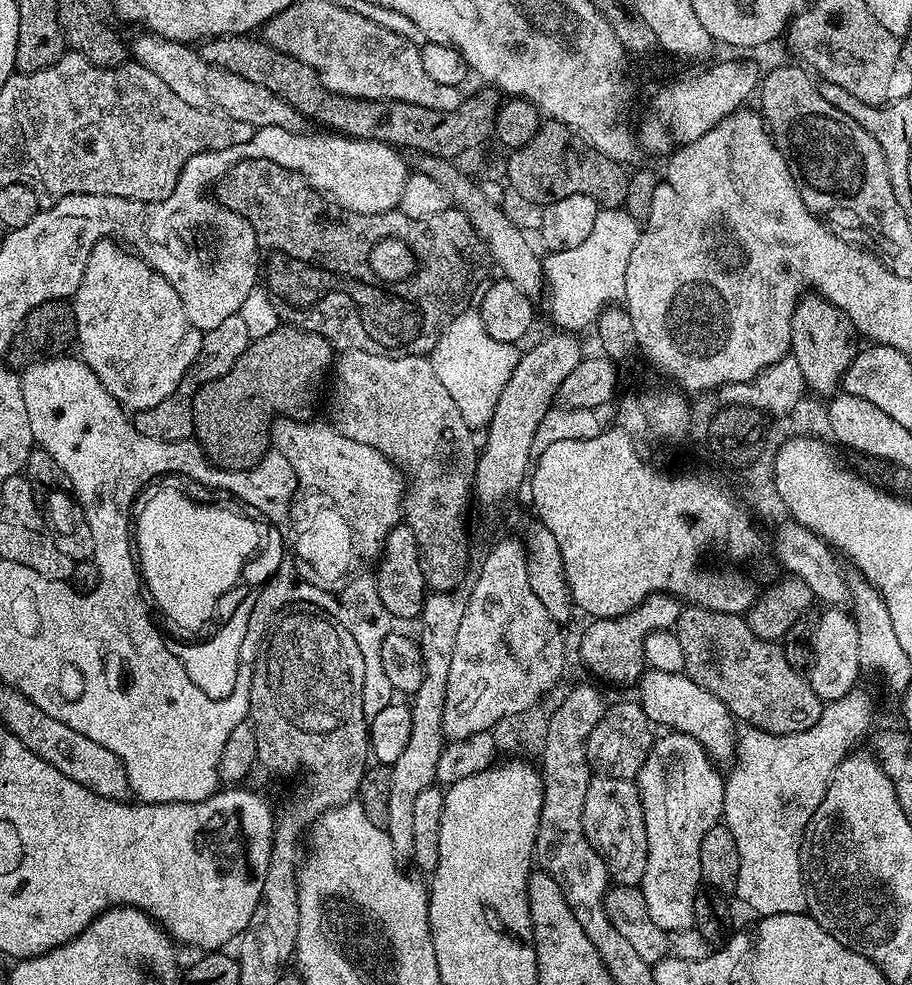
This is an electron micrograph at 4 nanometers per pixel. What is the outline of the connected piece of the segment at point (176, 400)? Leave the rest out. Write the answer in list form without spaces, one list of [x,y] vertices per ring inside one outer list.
[[[239,314],[226,318],[214,330],[203,333],[200,342],[198,358],[190,366],[190,370],[182,378],[178,390],[158,402],[158,406],[139,409],[131,417],[132,424],[146,438],[154,438],[162,442],[178,442],[179,440],[191,440],[194,436],[194,418],[192,417],[192,399],[202,385],[211,380],[222,378],[242,358],[242,354],[248,349],[250,337],[247,334],[246,325]]]

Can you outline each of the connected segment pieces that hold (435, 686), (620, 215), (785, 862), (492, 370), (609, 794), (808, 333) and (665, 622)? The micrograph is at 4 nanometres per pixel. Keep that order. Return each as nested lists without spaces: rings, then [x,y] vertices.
[[[460,590],[451,592],[429,591],[424,598],[424,608],[419,614],[420,624],[420,657],[424,663],[424,677],[418,690],[411,693],[410,738],[398,762],[391,764],[389,790],[389,824],[388,837],[394,846],[397,857],[408,858],[414,846],[414,826],[410,823],[410,810],[414,810],[414,801],[422,790],[437,783],[436,771],[438,758],[442,754],[446,737],[442,730],[442,710],[446,698],[446,678],[450,678],[450,658],[454,658],[454,642],[458,625],[462,623],[462,614],[466,614],[468,597]]]
[[[601,208],[598,219],[590,229],[590,235],[583,242],[561,252],[549,251],[543,257],[544,283],[546,285],[546,297],[552,303],[552,320],[557,329],[580,334],[583,328],[591,329],[600,318],[600,313],[613,302],[624,299],[624,287],[626,286],[626,262],[630,262],[630,253],[638,242],[641,225],[634,218],[630,218],[627,210],[622,208]]]
[[[863,686],[851,688],[840,700],[824,704],[822,714],[810,730],[779,736],[760,728],[745,727],[736,742],[736,755],[724,786],[724,815],[722,822],[738,842],[738,882],[735,899],[749,904],[763,918],[774,914],[794,914],[807,909],[806,890],[800,865],[800,847],[806,826],[814,818],[814,810],[822,802],[830,778],[840,761],[853,751],[852,743],[860,740],[872,724],[872,696]]]
[[[465,310],[458,313],[454,322],[442,330],[442,338],[430,353],[434,366],[434,374],[446,386],[450,398],[458,405],[462,418],[466,418],[469,428],[473,430],[487,429],[490,418],[494,414],[494,406],[498,406],[498,394],[502,394],[502,386],[510,378],[518,359],[516,344],[503,344],[490,334],[486,334],[486,326],[482,326],[479,311]]]
[[[593,775],[586,790],[586,802],[582,806],[582,826],[590,846],[594,846],[602,858],[609,877],[616,884],[631,888],[640,885],[646,874],[648,843],[639,787],[631,780]]]
[[[812,294],[796,305],[792,319],[790,355],[798,362],[798,370],[802,370],[802,378],[811,391],[813,388],[828,398],[841,387],[846,370],[850,362],[854,362],[858,351],[856,340],[858,333],[852,319],[828,300]]]
[[[653,594],[647,596],[634,610],[613,620],[591,621],[592,625],[580,636],[580,656],[584,664],[596,676],[612,684],[635,685],[646,671],[644,643],[651,632],[668,630],[680,616],[682,604],[674,596]]]

